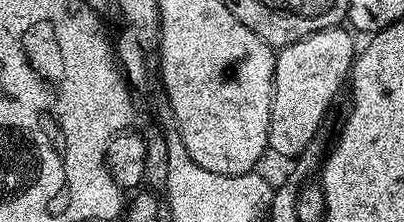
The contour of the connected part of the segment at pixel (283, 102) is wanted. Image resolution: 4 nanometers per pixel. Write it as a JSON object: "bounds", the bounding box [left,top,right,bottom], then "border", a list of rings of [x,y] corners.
{"bounds":[268,25,358,159],"border":[[[343,25],[314,32],[289,46],[279,47],[276,75],[272,85],[272,115],[268,144],[271,153],[295,159],[317,137],[320,121],[328,114],[340,85],[349,77],[352,60],[358,53],[358,42],[351,29]]]}

